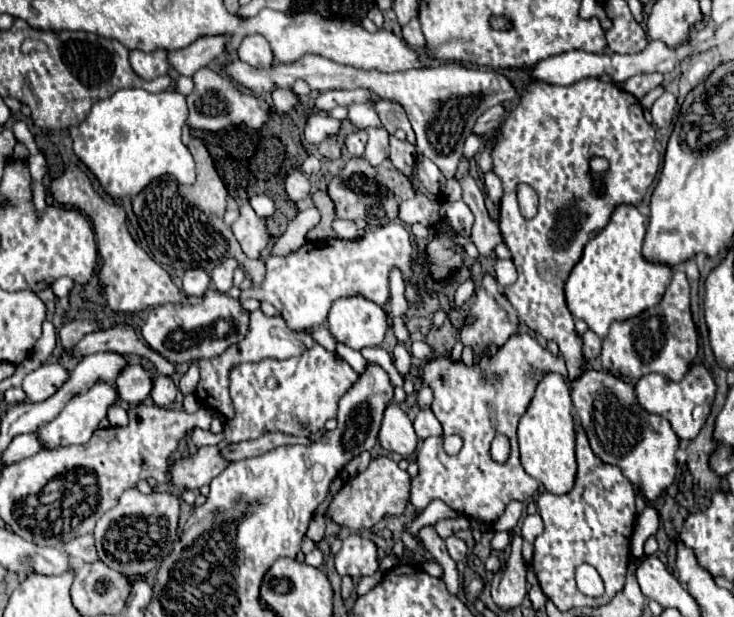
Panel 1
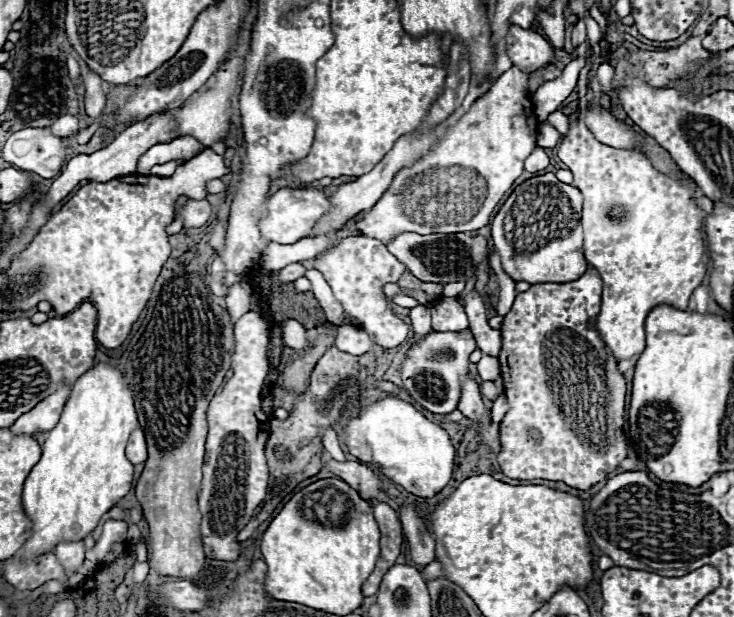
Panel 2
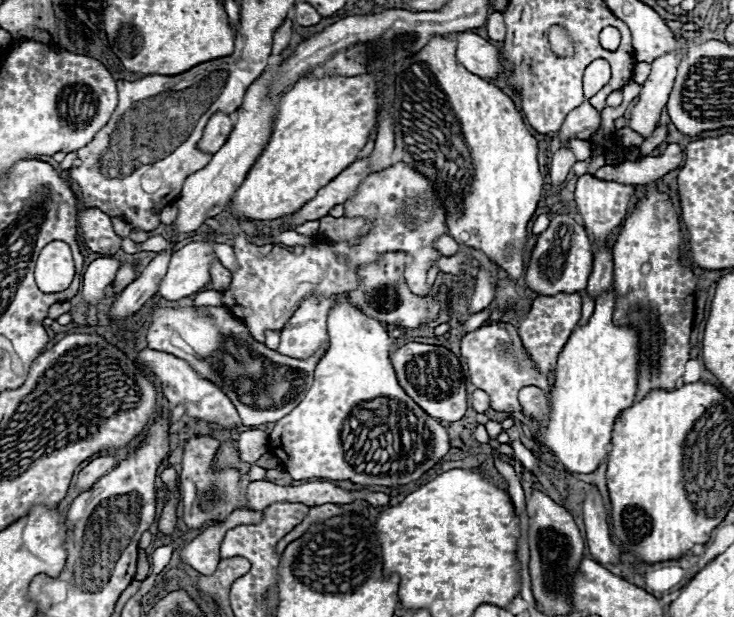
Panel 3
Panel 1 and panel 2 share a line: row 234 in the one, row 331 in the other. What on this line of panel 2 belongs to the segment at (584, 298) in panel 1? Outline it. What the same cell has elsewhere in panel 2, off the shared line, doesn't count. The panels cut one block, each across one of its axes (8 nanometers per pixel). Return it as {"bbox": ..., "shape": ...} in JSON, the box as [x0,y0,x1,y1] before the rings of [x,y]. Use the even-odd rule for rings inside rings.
{"bbox":[558,112,706,360],"shape":[[[578,112],[570,116],[570,132],[558,146],[558,158],[574,174],[572,186],[584,196],[582,226],[584,226],[584,256],[604,280],[602,306],[596,318],[596,330],[612,356],[620,360],[634,358],[644,350],[644,320],[652,308],[660,304],[686,310],[688,298],[700,286],[706,274],[704,262],[704,226],[702,210],[696,206],[696,190],[680,184],[670,176],[662,176],[652,168],[652,162],[634,150],[620,150],[600,144],[584,126]]]}

